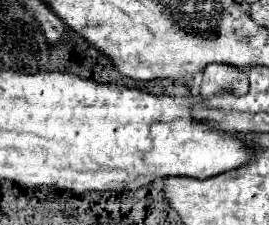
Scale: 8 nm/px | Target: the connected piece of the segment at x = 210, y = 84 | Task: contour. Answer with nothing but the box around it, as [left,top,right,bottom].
[200,63,248,97]

